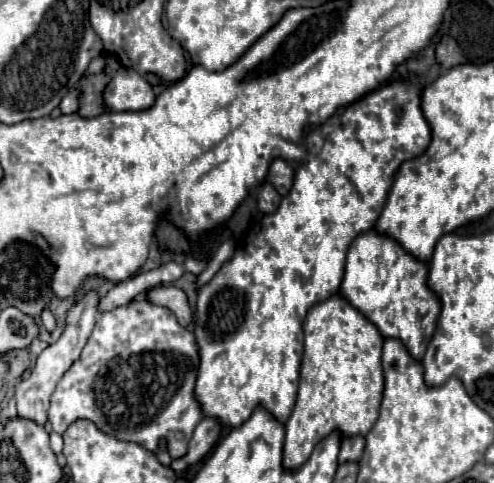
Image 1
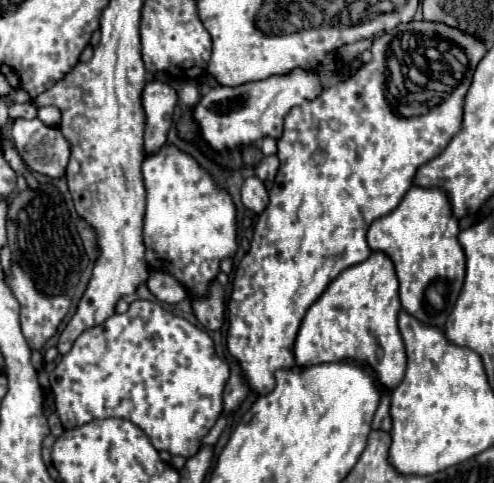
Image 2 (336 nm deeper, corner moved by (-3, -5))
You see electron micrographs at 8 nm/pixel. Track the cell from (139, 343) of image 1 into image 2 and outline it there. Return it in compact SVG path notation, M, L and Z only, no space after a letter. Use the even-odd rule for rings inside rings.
M133 300L125 314L113 314L105 324L83 332L71 352L61 356L61 362L49 374L49 382L55 394L57 416L65 428L75 428L95 418L127 418L149 436L157 450L191 458L199 452L201 440L221 416L221 394L229 376L231 368L215 354L213 340L207 332L167 312L159 304Z

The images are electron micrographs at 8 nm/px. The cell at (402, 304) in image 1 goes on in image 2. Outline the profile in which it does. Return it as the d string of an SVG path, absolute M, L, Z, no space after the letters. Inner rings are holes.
M413 186L405 194L401 204L393 212L377 218L367 230L369 248L373 252L383 252L387 258L391 258L395 266L395 274L399 280L401 308L427 326L435 326L435 328L445 326L445 320L449 318L463 286L465 256L461 244L457 242L457 234L459 234L459 226L457 220L451 216L451 206L447 196L437 188L417 188L417 186Z

